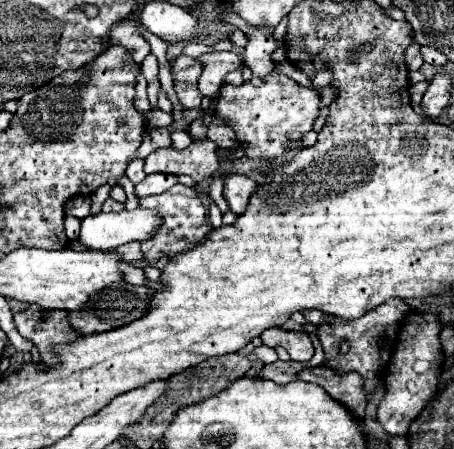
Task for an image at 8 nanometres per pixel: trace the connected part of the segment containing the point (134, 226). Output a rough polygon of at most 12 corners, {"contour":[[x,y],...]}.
{"contour":[[136,208],[82,220],[80,242],[112,250],[150,240],[160,214]]}

